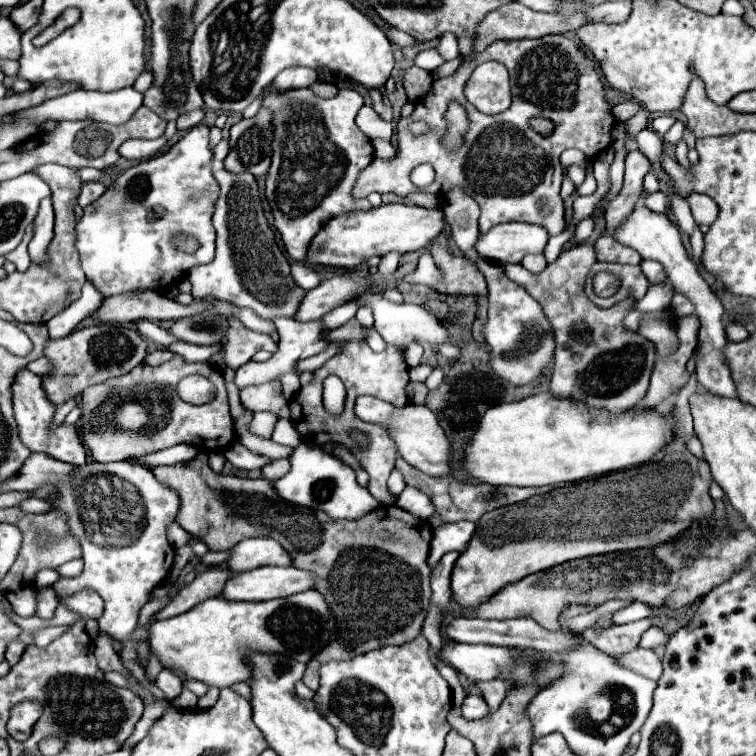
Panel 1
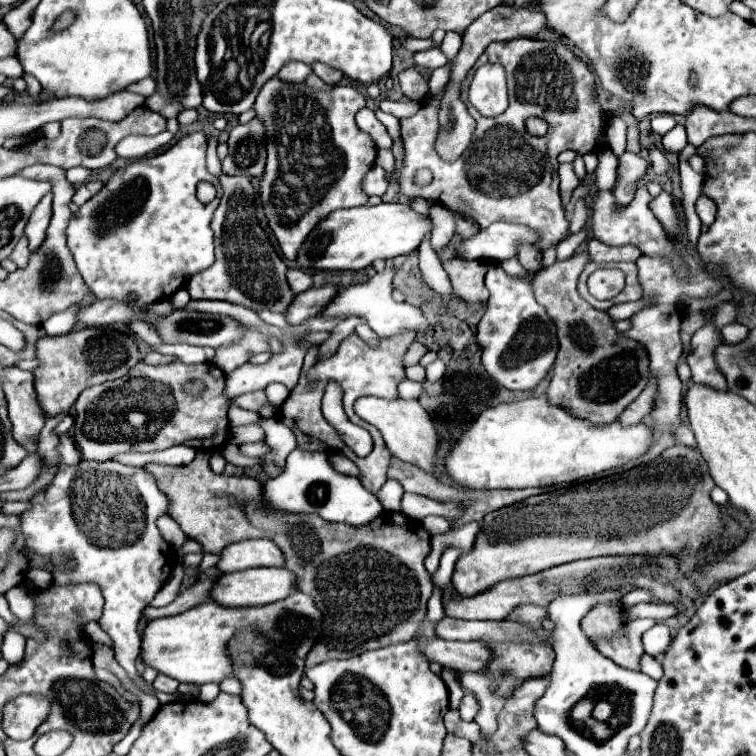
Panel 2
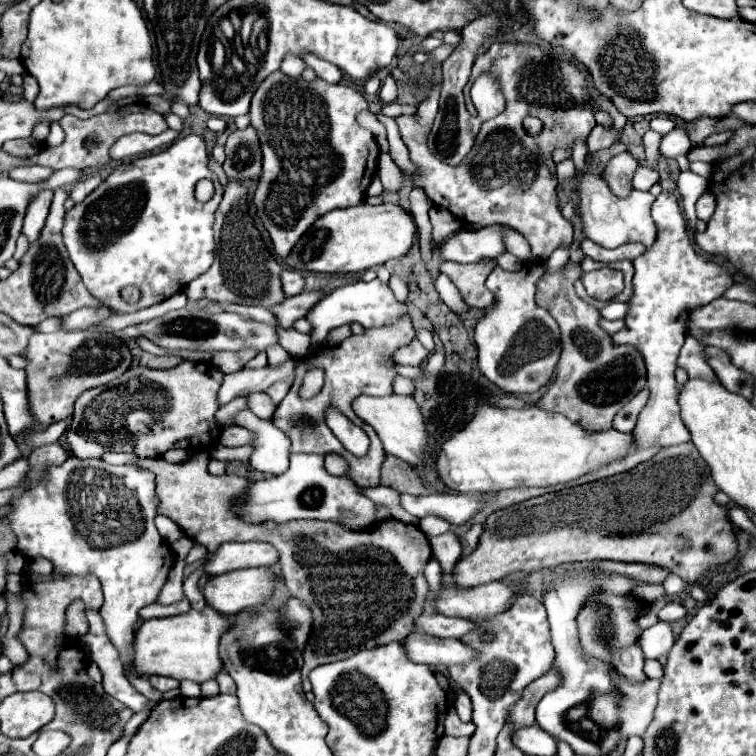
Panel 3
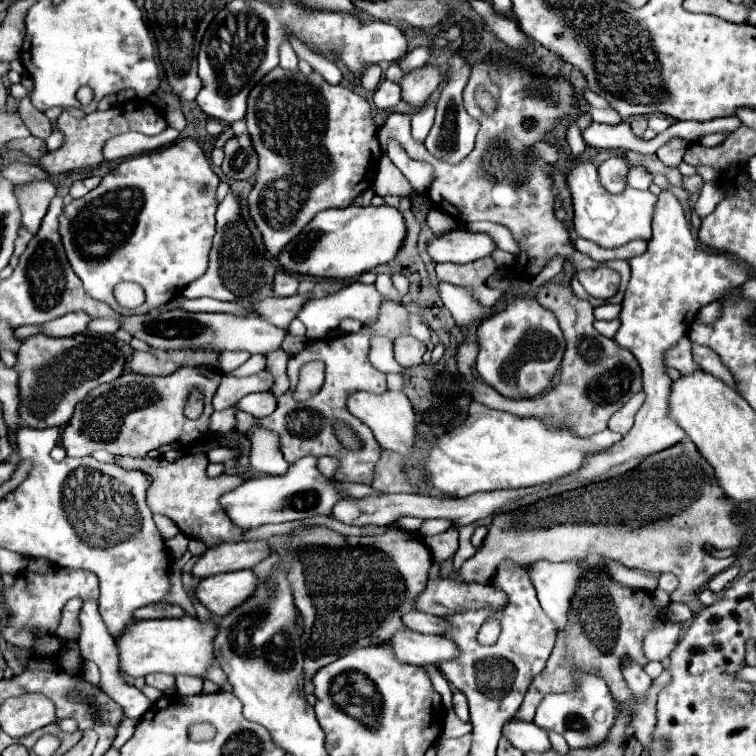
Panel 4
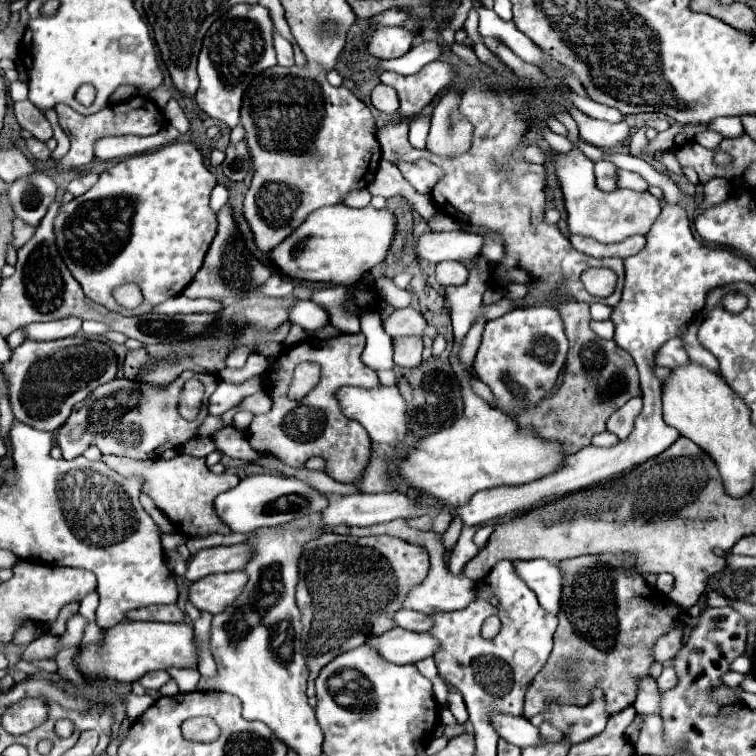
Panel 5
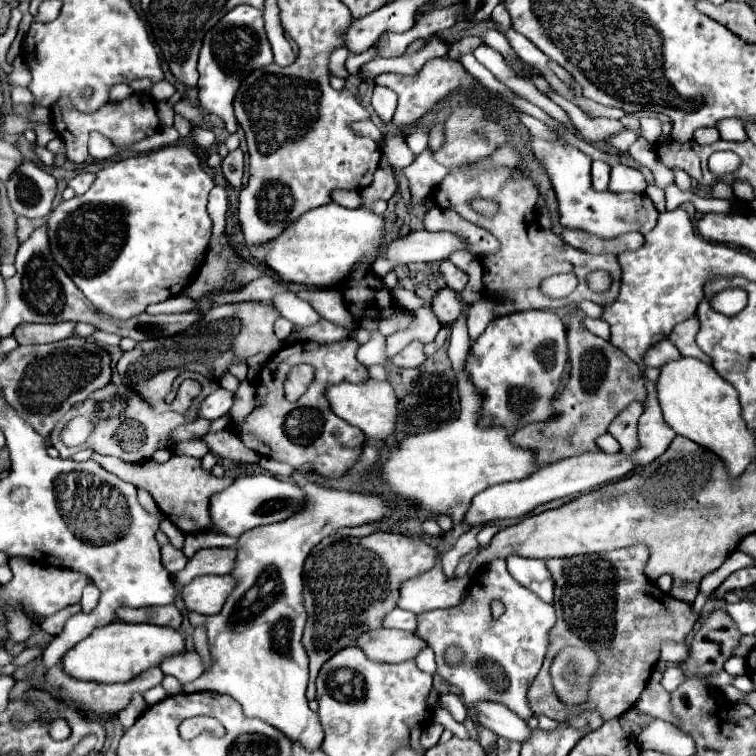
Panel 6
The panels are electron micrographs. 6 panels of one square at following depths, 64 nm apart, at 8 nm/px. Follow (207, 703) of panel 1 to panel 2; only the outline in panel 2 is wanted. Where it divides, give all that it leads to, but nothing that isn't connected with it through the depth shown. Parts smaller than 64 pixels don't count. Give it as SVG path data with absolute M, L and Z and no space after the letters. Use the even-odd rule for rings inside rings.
M208 683L200 686L198 700L203 703L212 702L219 694L220 688L218 684Z

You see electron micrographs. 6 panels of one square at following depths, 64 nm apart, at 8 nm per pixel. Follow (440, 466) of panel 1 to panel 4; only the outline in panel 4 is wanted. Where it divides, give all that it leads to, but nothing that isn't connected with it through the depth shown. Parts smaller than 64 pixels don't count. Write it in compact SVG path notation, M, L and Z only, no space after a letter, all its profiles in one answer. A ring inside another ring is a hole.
M352 392L352 396L348 398L348 410L360 418L366 426L370 426L370 430L374 432L378 444L386 450L398 452L404 458L410 458L412 446L416 442L416 426L418 426L418 416L408 400L408 396L404 392L384 392L380 396L376 394L368 394L368 392Z

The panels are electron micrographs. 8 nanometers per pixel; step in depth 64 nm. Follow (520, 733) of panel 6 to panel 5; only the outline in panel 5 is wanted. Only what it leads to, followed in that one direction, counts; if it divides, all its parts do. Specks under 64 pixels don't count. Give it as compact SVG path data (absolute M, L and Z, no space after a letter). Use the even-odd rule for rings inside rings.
M494 714L492 724L496 732L510 744L518 748L528 748L528 746L538 746L542 744L542 736L536 726L532 726L526 718L522 716L504 716L504 714Z

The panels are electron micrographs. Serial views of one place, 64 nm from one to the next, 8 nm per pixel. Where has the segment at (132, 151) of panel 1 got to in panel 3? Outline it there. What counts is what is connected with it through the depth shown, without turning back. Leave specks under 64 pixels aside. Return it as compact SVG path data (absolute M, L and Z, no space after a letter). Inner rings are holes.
M170 128L158 136L128 134L128 136L122 136L120 140L116 140L116 144L110 148L110 154L114 160L122 160L122 158L130 158L130 156L142 156L142 154L154 152L166 144L172 144L176 140L176 136L178 136L178 132L174 132Z

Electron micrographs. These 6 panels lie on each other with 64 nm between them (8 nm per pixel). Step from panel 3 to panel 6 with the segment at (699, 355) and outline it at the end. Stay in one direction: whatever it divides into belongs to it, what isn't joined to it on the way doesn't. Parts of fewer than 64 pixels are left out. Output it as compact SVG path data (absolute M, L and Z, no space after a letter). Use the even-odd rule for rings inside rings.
M662 340L660 344L652 346L646 354L644 354L644 362L646 366L662 366L662 364L668 364L672 360L678 360L682 358L682 354L678 352L678 348L670 342L670 340Z

